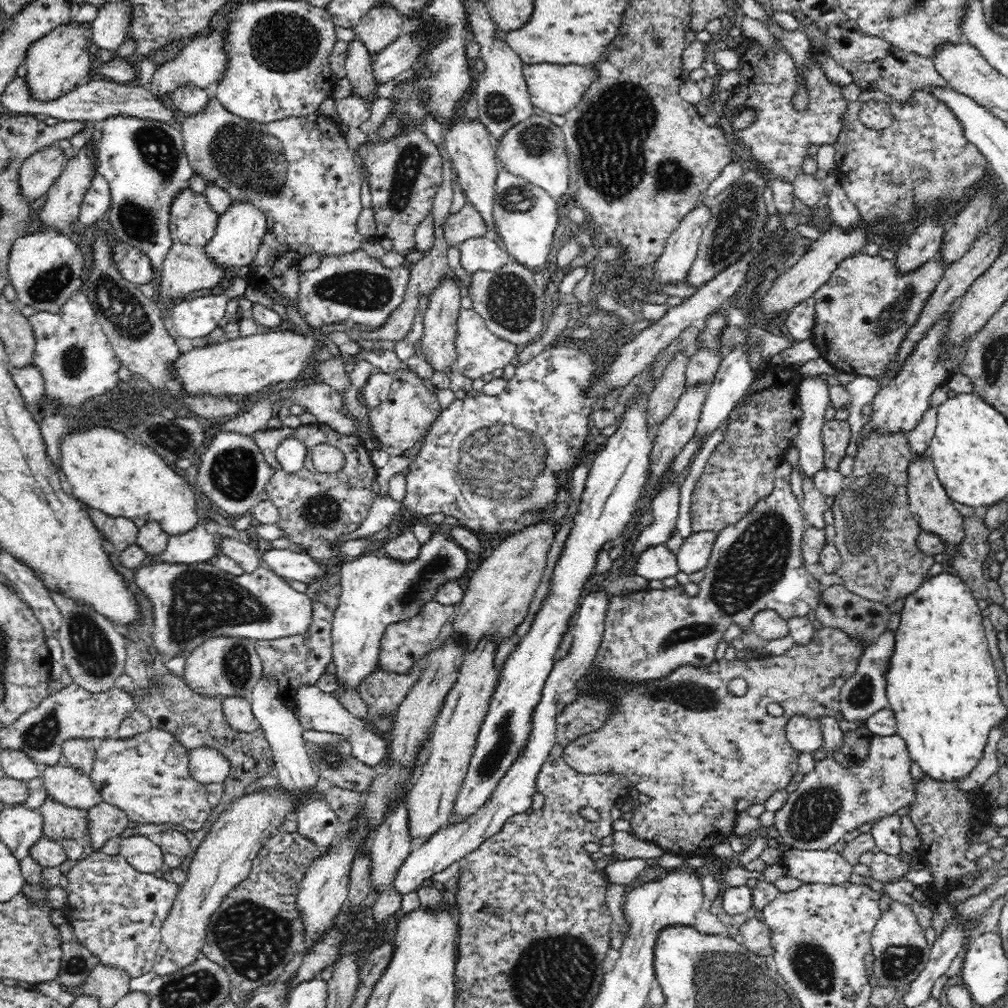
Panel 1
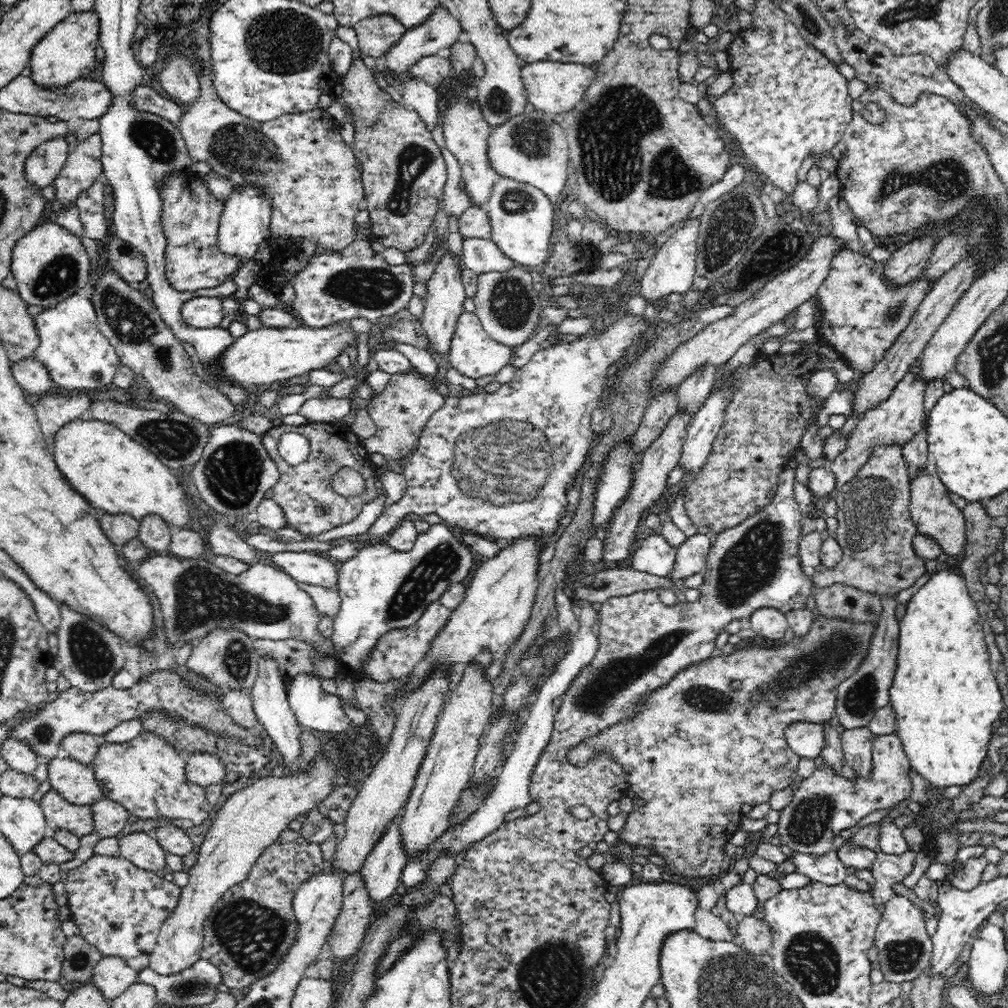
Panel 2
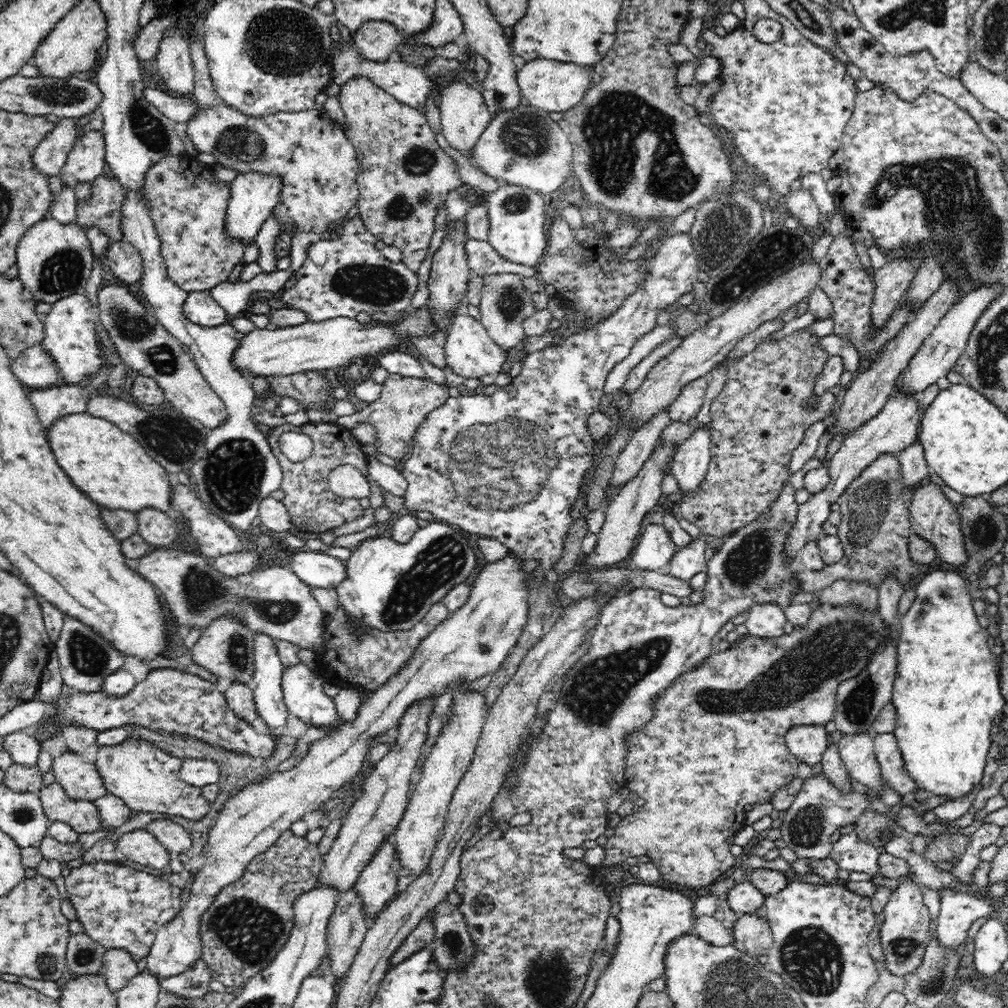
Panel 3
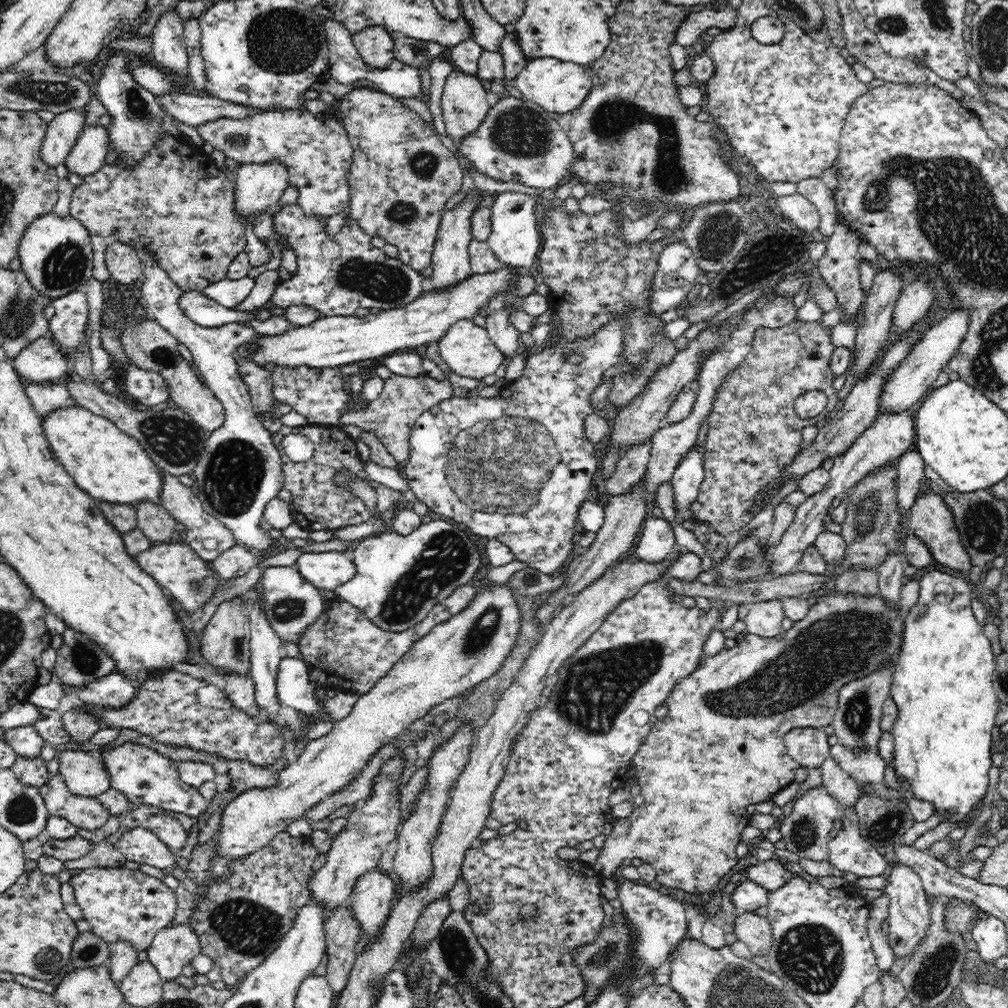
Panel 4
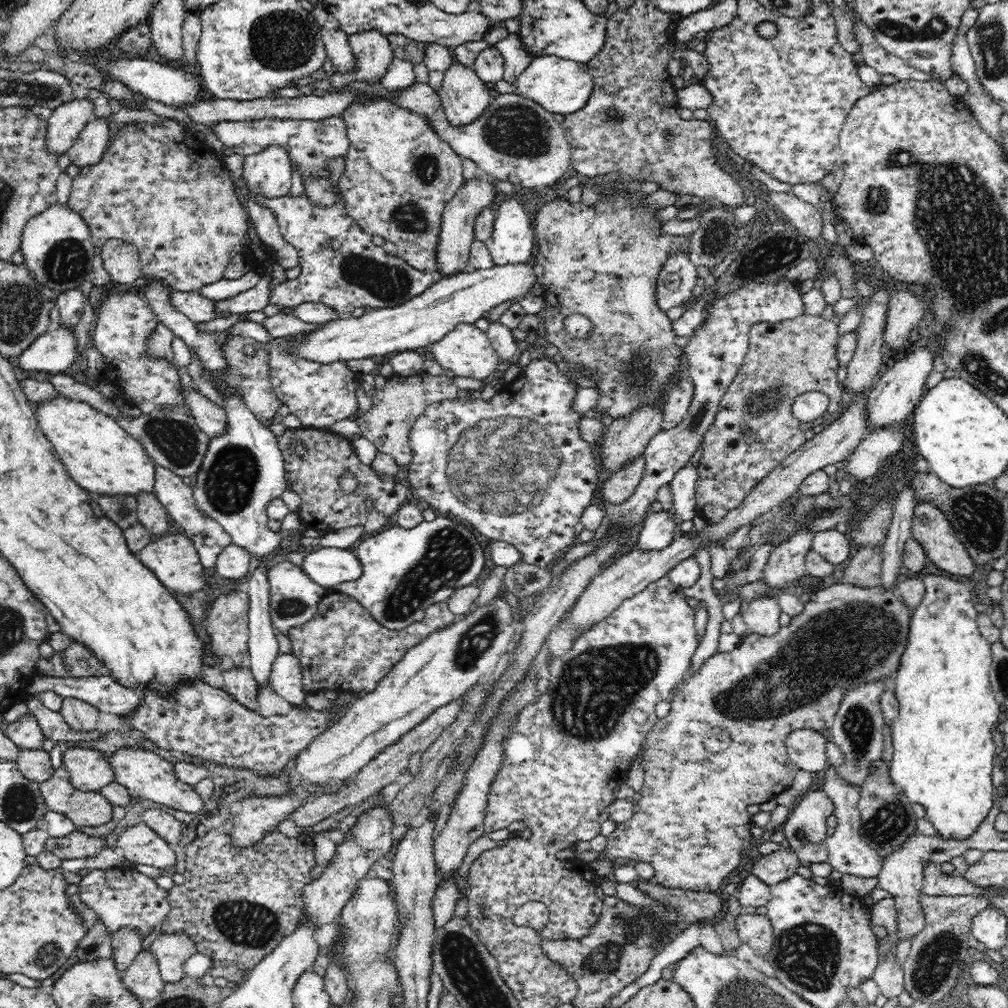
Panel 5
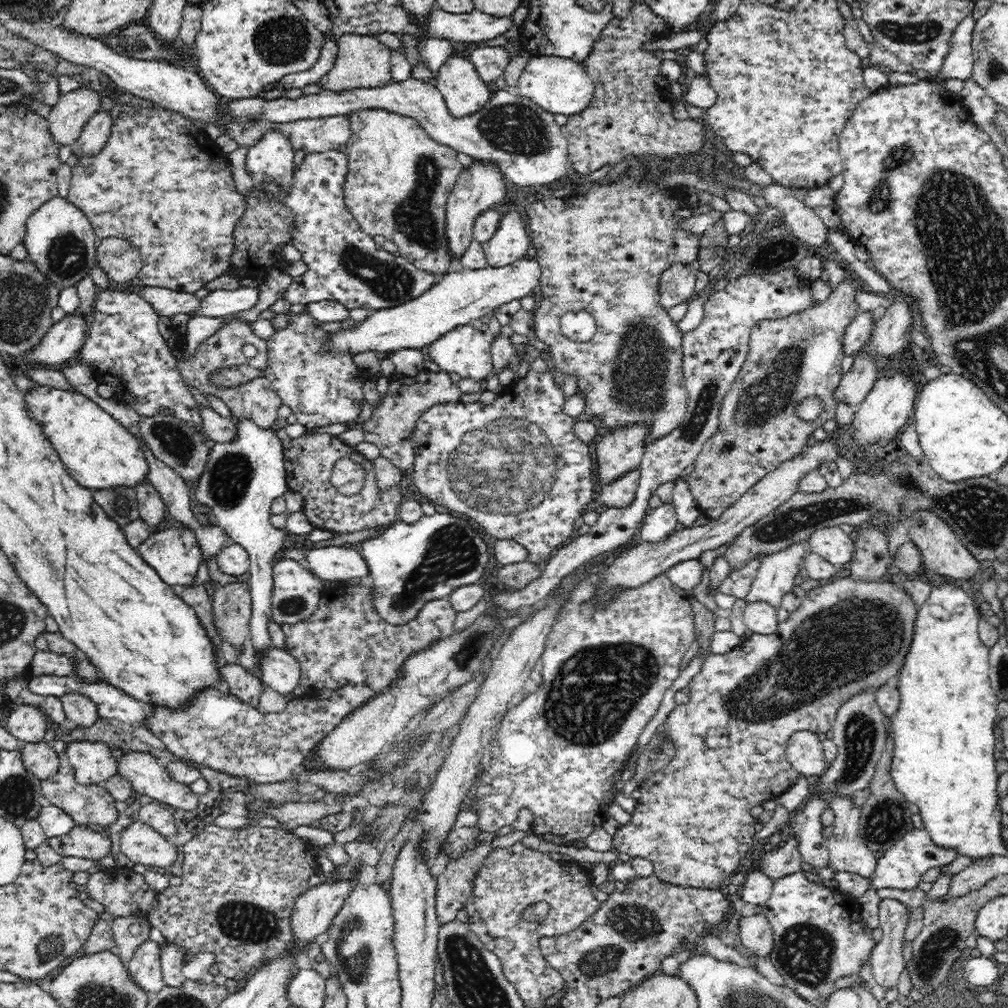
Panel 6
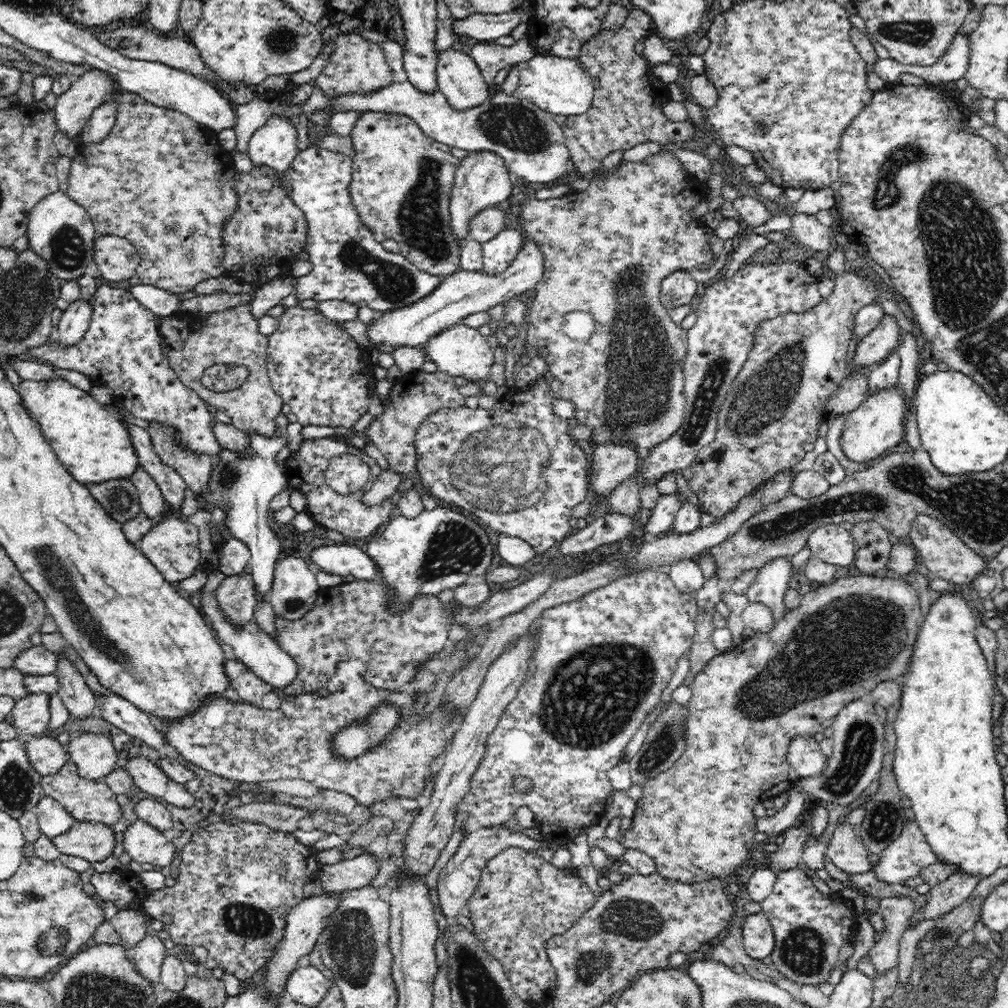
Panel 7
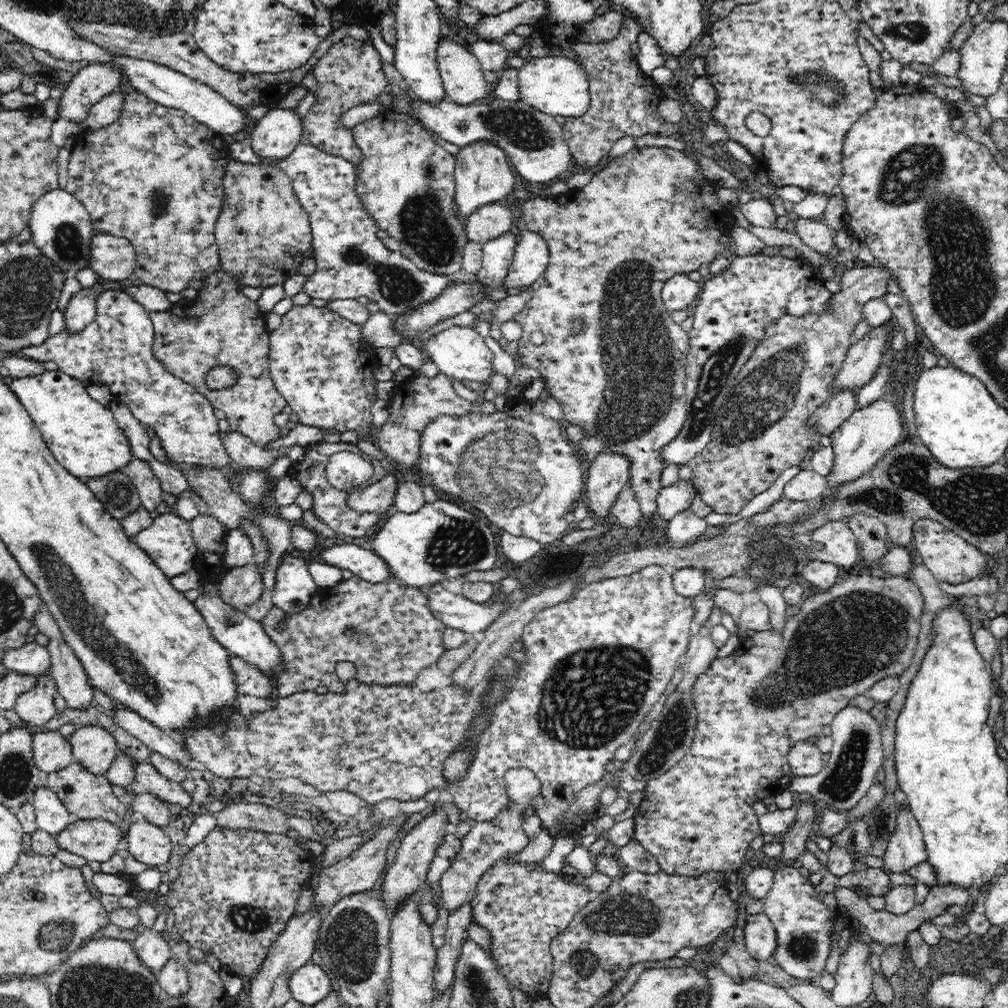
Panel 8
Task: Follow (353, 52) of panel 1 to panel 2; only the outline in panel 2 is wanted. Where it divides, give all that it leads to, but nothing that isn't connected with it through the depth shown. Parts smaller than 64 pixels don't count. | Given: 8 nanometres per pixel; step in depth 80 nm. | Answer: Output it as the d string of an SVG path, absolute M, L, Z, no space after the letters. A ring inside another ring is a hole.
M360 57L351 62L342 80L346 92L350 94L342 98L356 112L353 153L359 162L362 162L361 180L368 200L366 210L370 212L370 218L372 218L372 235L378 237L386 249L394 248L402 253L414 250L424 243L428 228L433 225L435 214L442 202L447 179L444 157L432 139L427 123L418 112L414 112L414 109L406 112L406 109L400 110L392 106L387 91L378 87L374 73L366 67Z

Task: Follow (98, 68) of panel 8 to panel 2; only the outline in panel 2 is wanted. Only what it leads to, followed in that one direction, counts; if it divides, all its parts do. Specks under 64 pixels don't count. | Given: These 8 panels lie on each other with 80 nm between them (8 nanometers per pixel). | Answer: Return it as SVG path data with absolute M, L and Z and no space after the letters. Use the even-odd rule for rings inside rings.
M58 135L48 142L40 143L25 162L26 177L35 186L44 188L50 186L60 174L68 156L68 142L66 135Z

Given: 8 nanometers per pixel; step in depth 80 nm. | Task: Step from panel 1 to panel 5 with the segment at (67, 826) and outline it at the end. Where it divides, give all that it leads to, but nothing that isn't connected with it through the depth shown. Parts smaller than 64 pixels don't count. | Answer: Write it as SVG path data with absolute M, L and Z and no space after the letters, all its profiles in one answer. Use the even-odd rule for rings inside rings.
M63 766L53 776L40 783L47 810L67 816L76 826L101 827L110 822L112 805L98 791L80 791L71 782L71 775Z

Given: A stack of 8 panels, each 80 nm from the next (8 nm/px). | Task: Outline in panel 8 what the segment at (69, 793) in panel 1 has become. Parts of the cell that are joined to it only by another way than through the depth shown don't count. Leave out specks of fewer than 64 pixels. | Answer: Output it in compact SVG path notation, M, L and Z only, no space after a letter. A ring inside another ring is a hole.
M84 726L76 730L69 740L74 762L92 774L104 775L120 754L115 738L104 727Z

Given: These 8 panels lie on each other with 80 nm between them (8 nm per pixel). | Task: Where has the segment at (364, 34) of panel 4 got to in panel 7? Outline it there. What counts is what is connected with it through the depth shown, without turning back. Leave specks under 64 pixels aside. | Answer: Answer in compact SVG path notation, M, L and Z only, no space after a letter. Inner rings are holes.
M358 34L341 35L336 41L330 57L325 57L324 67L315 83L327 98L340 98L346 94L371 94L392 84L392 69L379 44L364 40Z

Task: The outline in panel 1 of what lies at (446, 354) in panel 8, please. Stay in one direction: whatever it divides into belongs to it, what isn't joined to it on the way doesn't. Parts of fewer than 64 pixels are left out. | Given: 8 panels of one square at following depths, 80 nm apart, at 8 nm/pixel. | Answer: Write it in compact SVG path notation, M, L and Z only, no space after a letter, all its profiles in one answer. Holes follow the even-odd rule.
M473 309L461 310L456 330L454 367L466 378L472 381L478 378L488 378L495 370L502 370L508 364L516 363L516 350L520 347L491 333L486 328L485 321Z

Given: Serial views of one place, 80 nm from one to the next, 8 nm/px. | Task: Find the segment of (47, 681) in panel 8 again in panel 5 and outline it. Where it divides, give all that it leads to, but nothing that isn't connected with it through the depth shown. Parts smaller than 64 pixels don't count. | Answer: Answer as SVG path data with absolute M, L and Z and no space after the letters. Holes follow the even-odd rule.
M29 713L6 728L6 736L14 742L20 751L41 750L45 740L43 728L36 716Z

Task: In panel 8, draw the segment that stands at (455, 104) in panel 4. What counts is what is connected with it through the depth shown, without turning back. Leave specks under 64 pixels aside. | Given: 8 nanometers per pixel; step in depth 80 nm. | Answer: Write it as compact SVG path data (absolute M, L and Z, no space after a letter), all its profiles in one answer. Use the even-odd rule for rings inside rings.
M453 37L441 38L438 41L437 66L439 67L444 90L452 102L464 106L485 102L489 99L488 81L485 79L479 60L462 45L456 43Z

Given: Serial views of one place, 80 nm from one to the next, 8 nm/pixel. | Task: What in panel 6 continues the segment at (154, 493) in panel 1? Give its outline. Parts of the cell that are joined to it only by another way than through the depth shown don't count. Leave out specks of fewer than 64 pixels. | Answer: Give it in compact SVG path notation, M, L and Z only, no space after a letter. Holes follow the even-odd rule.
M43 385L23 392L32 418L42 427L68 474L84 488L135 488L147 480L148 461L138 438L84 394Z

